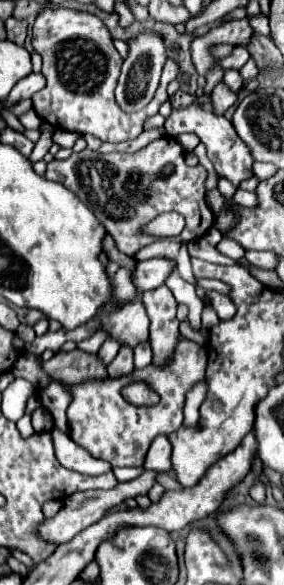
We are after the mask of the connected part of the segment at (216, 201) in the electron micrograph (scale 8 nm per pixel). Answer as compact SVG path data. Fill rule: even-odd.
M211 190L211 192L207 192L205 200L207 200L207 204L209 204L209 208L213 210L213 213L218 213L226 202L226 199L223 198L218 190Z

